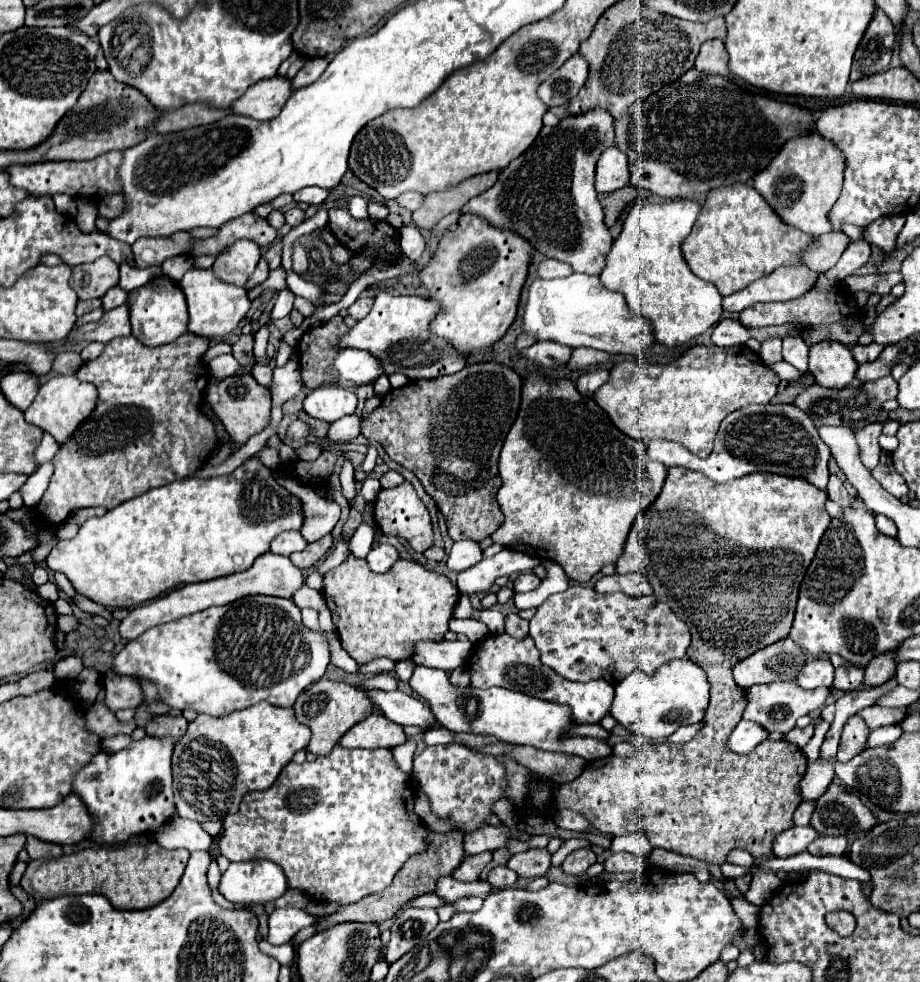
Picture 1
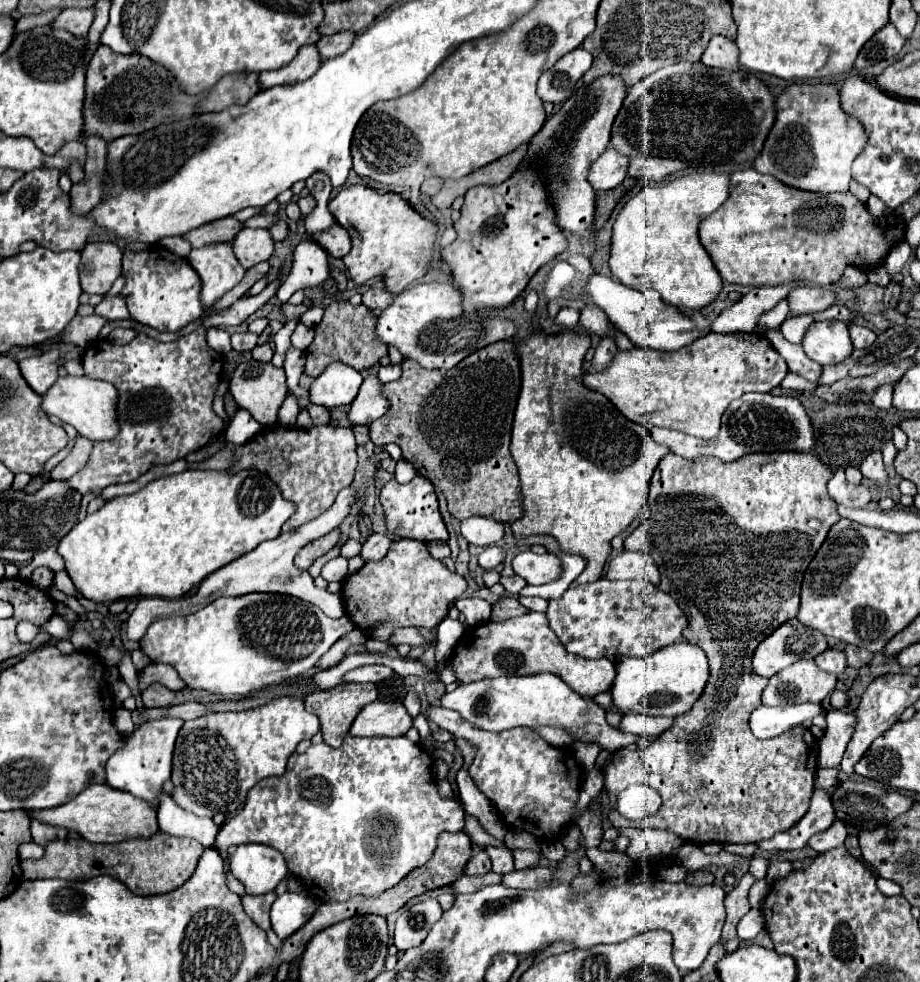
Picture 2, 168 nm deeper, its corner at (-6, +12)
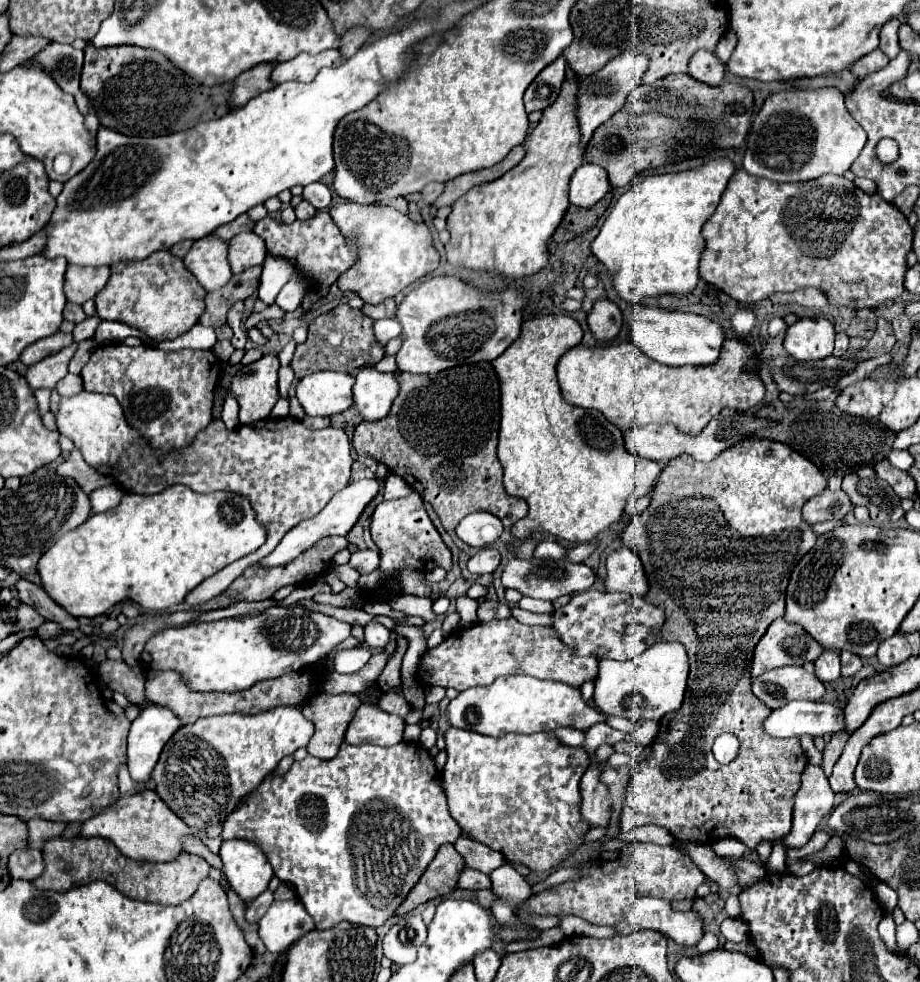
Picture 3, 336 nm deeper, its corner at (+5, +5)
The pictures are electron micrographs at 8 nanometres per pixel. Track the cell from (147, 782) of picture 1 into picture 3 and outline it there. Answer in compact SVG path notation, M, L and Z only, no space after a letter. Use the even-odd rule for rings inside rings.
M147 705L141 709L139 717L131 723L127 745L129 773L133 781L143 783L149 779L161 749L179 727L179 717L167 707Z

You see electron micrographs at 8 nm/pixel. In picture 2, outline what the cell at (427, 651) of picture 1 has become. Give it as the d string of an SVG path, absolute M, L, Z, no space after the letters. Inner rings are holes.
M398 628L390 638L390 644L408 644L408 646L428 646L436 642L434 630L426 628Z

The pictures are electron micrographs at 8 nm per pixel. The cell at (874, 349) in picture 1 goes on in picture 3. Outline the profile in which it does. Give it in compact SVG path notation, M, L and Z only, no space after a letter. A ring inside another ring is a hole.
M837 333L835 337L835 349L833 349L833 355L835 357L843 357L849 349L849 337L845 333Z

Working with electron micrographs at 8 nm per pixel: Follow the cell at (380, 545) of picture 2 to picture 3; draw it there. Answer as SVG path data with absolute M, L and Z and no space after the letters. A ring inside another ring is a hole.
M371 549L355 551L355 553L351 555L349 565L351 565L353 569L357 569L359 573L371 573L371 571L379 569L379 553L377 553L377 551L371 551Z

